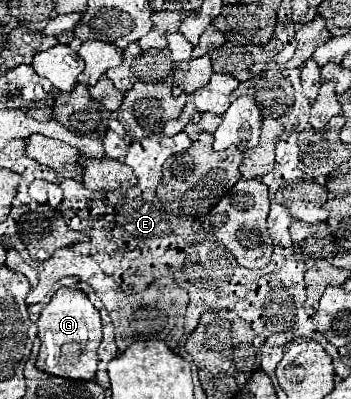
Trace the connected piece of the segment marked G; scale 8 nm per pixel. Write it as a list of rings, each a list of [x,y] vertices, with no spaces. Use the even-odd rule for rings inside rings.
[[[59,288],[51,302],[41,310],[39,328],[39,356],[35,366],[51,376],[69,380],[93,380],[97,372],[97,348],[101,344],[101,316],[89,298],[71,288]]]

